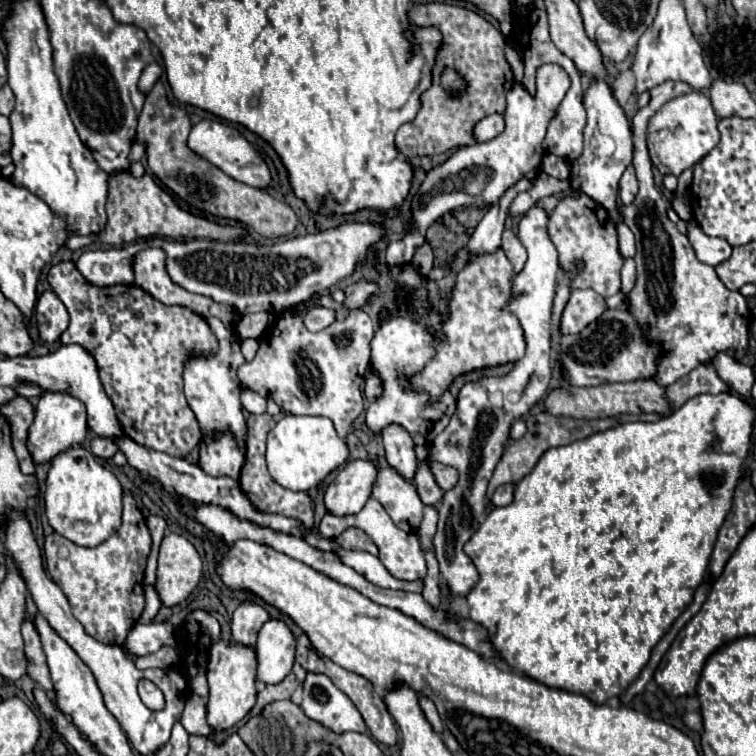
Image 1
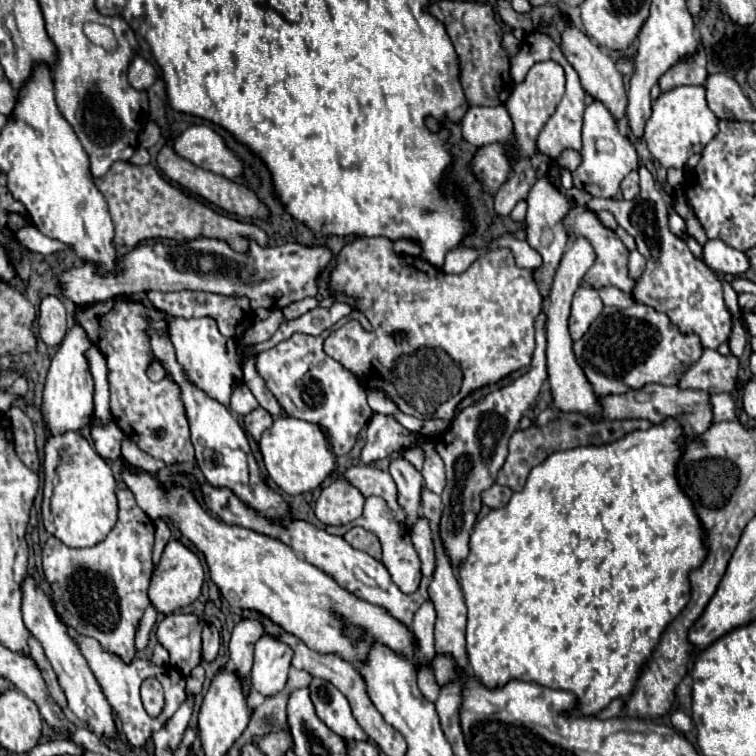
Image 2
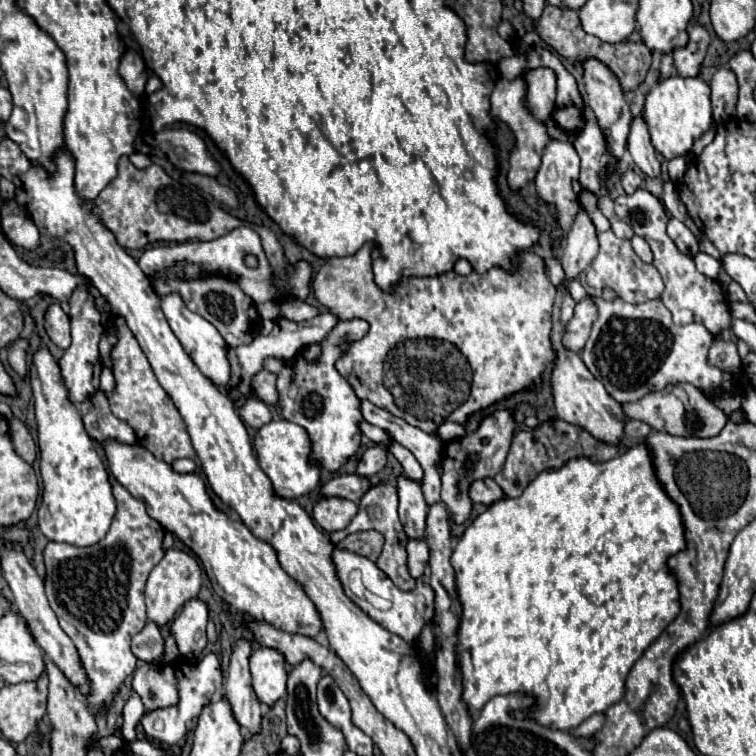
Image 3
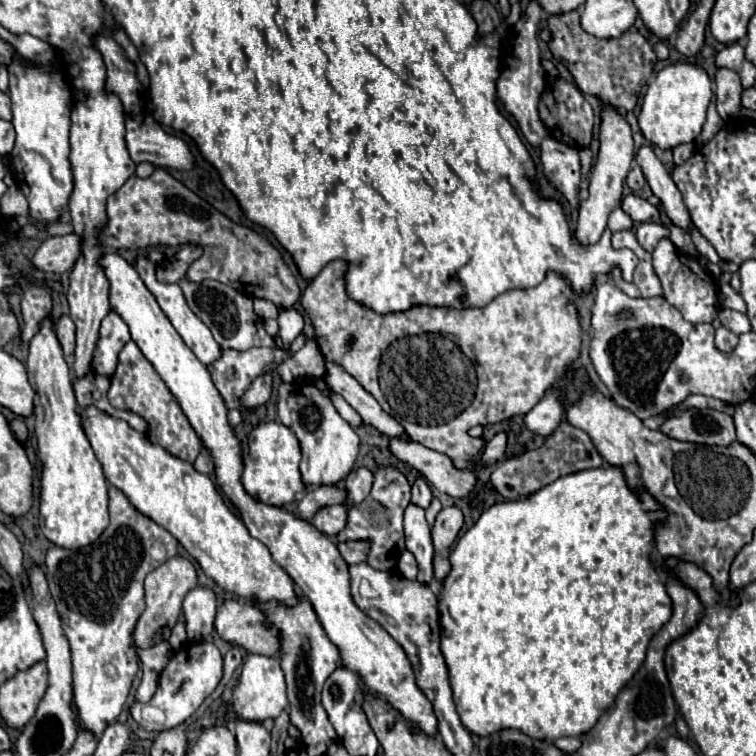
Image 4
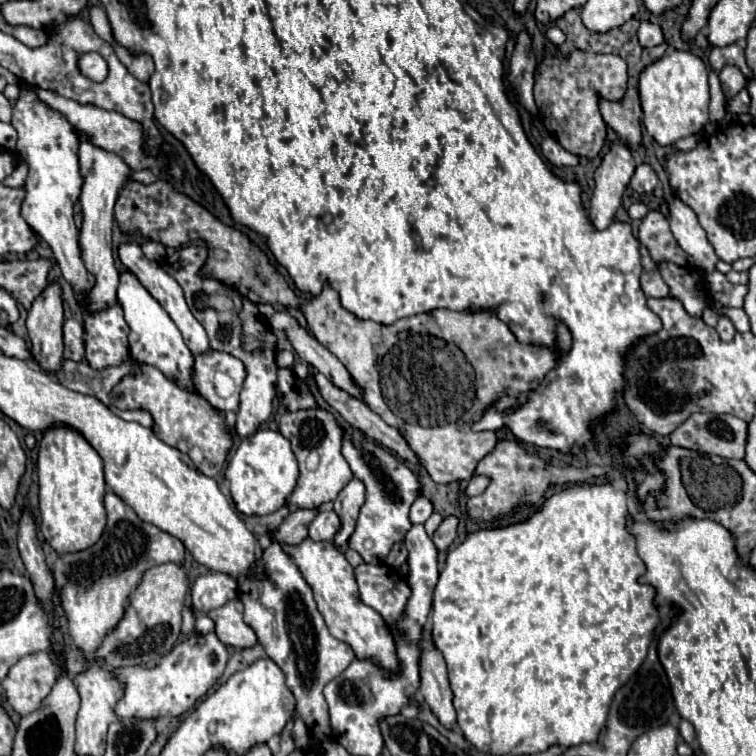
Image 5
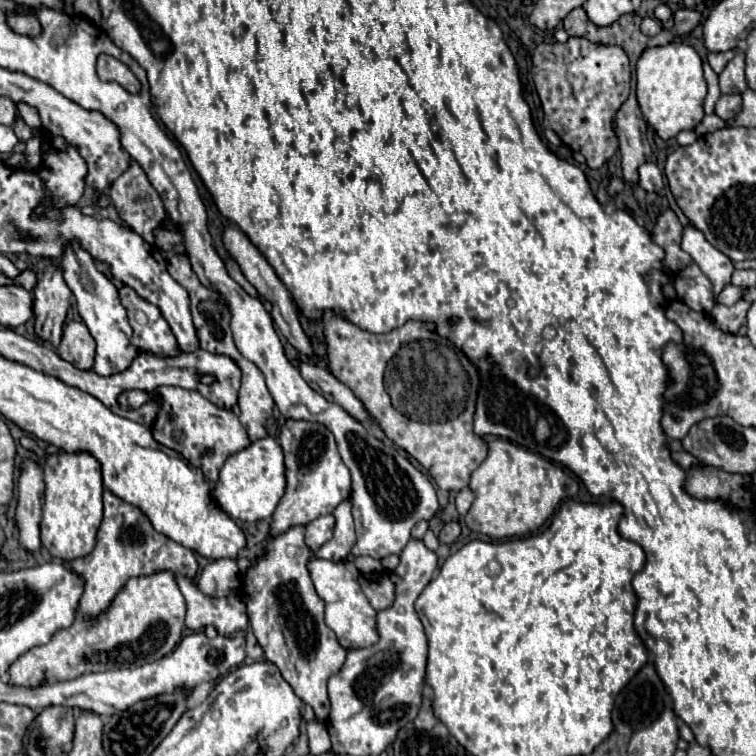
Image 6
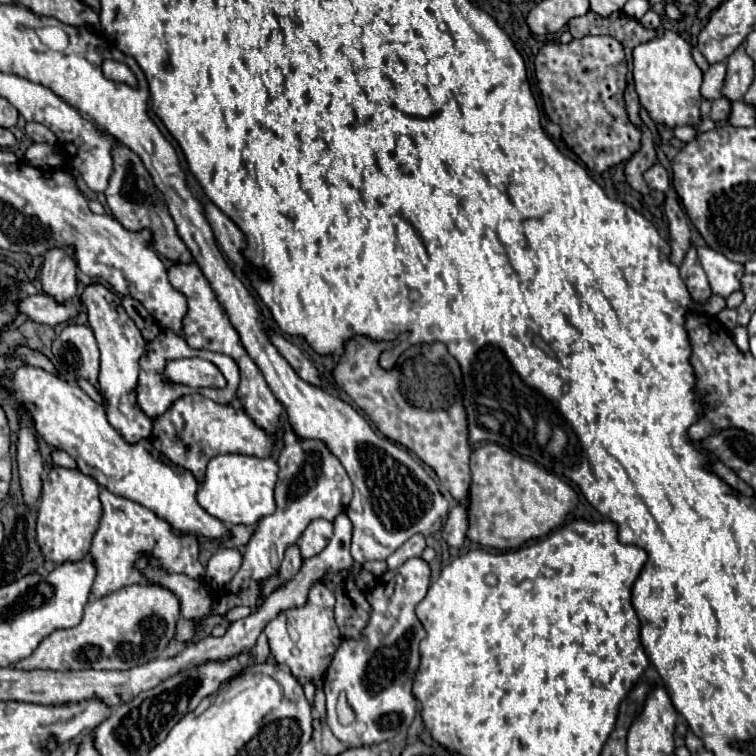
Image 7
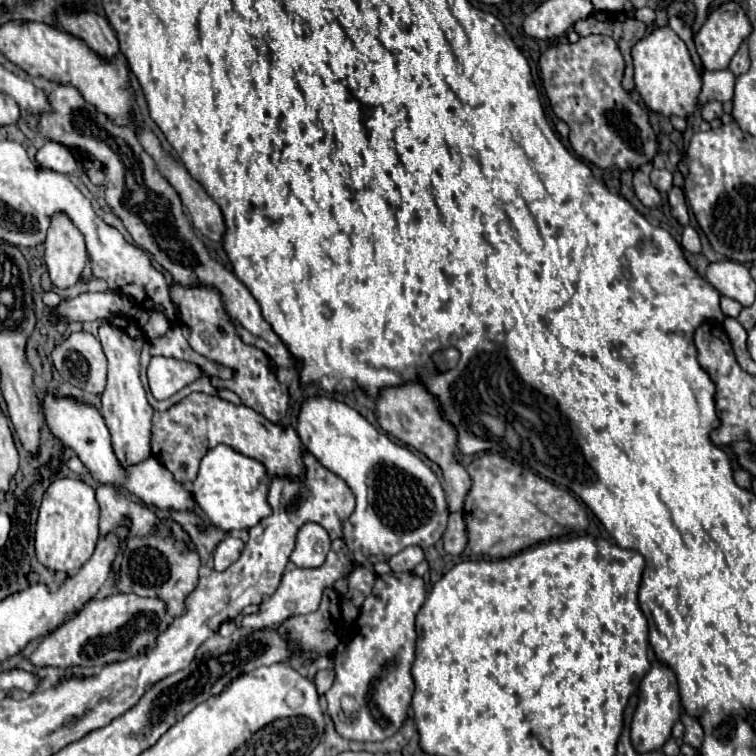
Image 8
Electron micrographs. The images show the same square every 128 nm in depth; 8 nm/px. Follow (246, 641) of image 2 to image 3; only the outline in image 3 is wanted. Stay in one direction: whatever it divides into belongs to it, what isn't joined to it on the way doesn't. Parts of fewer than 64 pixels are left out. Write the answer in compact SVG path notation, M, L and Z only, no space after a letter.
M240 640L232 650L228 682L226 682L226 698L234 712L236 722L244 728L246 736L256 736L262 732L262 708L250 684L250 642Z

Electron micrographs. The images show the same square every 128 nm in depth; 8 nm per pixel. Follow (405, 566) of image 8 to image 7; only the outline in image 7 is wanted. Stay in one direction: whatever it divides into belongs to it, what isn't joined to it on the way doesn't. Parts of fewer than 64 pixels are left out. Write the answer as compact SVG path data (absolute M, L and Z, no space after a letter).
M420 534L412 536L408 542L404 542L404 544L386 560L386 562L388 562L388 568L390 568L390 570L396 570L396 568L400 568L406 560L410 560L410 558L420 558L422 552L424 552L424 548L426 548L424 536L420 536Z

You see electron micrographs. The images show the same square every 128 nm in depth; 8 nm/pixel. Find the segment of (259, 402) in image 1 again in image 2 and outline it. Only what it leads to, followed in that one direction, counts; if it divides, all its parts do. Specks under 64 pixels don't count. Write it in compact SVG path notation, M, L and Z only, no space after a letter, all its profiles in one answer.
M240 384L240 386L234 390L234 394L232 394L230 410L232 410L234 414L244 416L244 414L252 412L256 406L258 406L258 402L256 402L256 398L252 396L252 392L248 390L248 386L246 386L246 384Z

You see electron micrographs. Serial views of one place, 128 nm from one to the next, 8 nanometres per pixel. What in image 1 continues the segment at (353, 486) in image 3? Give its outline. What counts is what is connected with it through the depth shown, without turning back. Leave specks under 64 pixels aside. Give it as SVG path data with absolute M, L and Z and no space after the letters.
M392 468L380 470L374 486L372 496L386 508L392 522L406 532L416 532L422 520L424 504L420 502L420 496L414 488L414 484L408 484L398 472Z

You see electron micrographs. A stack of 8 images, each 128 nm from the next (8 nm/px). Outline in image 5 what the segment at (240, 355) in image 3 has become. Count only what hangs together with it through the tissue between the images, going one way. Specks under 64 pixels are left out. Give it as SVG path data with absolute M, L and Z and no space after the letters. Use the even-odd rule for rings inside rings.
M202 352L202 354L194 354L194 366L192 366L192 388L204 396L216 410L220 412L228 412L228 410L238 410L238 392L242 388L246 370L244 364L226 354L226 352ZM222 370L228 376L232 376L232 380L236 382L236 392L228 398L220 398L214 390L214 374Z

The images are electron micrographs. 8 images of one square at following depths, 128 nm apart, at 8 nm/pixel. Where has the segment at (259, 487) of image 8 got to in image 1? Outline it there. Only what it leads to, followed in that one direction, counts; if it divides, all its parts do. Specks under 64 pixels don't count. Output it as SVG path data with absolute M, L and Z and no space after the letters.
M284 416L268 432L266 462L270 476L284 488L294 492L306 492L316 488L334 468L348 458L346 442L336 434L332 422L322 416Z

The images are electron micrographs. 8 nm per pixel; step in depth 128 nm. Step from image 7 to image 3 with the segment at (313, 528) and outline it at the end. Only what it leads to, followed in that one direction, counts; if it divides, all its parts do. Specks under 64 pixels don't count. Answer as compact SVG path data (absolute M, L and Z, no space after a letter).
M320 498L314 506L314 520L316 524L324 530L324 532L336 532L336 530L344 530L352 516L358 512L358 506L350 500L340 500L340 498Z

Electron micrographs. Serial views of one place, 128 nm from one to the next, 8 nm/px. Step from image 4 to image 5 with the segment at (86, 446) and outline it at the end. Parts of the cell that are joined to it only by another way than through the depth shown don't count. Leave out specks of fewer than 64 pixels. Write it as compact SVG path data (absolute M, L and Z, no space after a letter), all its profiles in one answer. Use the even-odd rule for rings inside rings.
M50 282L46 290L34 300L26 320L32 340L32 354L42 370L56 370L62 362L62 324L62 288L58 282ZM52 428L40 440L38 452L38 484L40 484L40 530L44 540L58 552L80 552L98 542L106 526L104 510L104 474L102 458L72 428Z

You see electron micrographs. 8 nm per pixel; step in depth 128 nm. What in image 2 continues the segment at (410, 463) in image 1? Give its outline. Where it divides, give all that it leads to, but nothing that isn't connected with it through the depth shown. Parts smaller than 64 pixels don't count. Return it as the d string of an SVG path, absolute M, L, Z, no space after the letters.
M402 456L390 462L390 474L398 486L398 504L406 514L406 528L414 528L420 518L420 504L422 504L422 488L424 480L418 470L412 468Z

